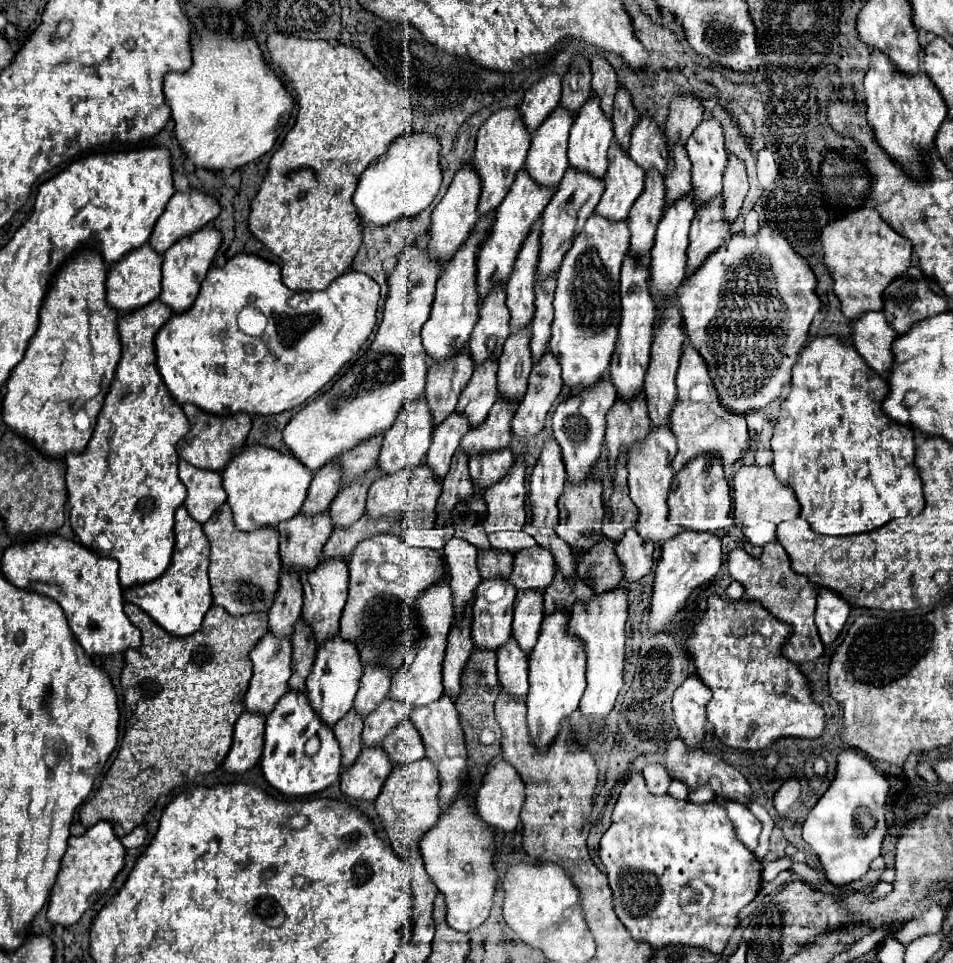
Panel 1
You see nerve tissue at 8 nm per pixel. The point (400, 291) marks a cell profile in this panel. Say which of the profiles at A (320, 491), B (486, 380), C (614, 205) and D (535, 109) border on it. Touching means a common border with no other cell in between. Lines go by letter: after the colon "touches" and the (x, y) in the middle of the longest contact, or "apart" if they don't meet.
A: touches (325, 465)
B: apart
C: apart
D: apart

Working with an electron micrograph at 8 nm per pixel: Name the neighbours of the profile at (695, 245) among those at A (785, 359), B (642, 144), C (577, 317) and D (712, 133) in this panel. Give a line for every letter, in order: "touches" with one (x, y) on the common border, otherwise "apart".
A: touches (706, 259)
B: apart
C: apart
D: touches (708, 202)

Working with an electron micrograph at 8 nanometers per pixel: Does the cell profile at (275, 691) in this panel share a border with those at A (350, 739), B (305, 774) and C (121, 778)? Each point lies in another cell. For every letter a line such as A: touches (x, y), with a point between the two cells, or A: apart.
A: apart
B: touches (276, 703)
C: touches (252, 669)

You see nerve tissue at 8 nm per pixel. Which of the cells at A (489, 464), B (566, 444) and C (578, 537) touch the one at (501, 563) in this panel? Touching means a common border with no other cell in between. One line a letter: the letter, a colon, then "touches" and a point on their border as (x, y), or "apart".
A: apart
B: apart
C: apart

